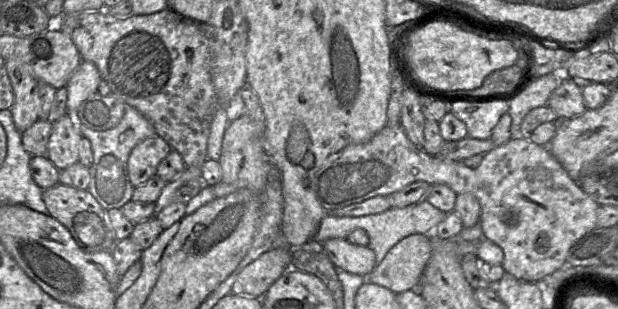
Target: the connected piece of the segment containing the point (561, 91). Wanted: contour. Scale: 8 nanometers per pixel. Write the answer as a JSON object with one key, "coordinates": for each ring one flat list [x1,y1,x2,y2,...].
{"coordinates":[[560,75,560,82,550,95,547,106,564,119,581,115,586,110,582,96,582,83]]}

